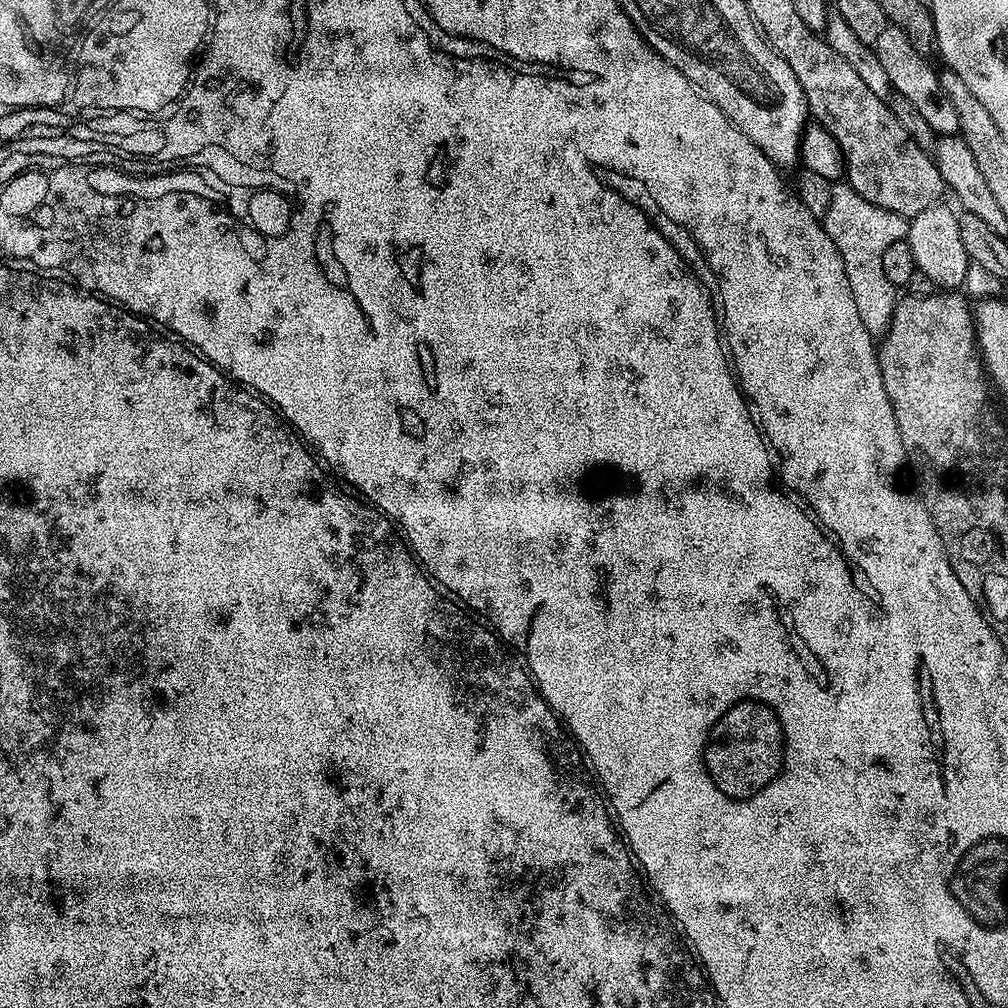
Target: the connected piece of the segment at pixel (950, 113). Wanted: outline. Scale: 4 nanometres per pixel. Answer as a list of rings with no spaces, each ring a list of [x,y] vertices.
[[[889,26],[882,30],[882,35],[874,47],[878,62],[882,62],[883,68],[886,69],[886,78],[890,78],[893,93],[906,98],[922,114],[922,118],[926,118],[927,125],[937,137],[957,135],[960,130],[958,114],[954,106],[950,106],[950,98],[946,98],[942,90],[940,72],[931,68],[932,64],[928,58],[922,57],[914,50],[910,38],[906,38],[902,30]]]

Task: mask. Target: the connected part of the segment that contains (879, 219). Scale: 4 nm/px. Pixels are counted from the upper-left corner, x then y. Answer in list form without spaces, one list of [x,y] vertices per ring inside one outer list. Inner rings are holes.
[[[836,182],[833,183],[830,206],[822,218],[822,223],[824,225],[824,233],[830,238],[830,242],[834,242],[834,246],[846,266],[846,278],[850,278],[850,294],[854,294],[854,302],[858,306],[858,314],[862,317],[866,330],[874,338],[883,338],[888,332],[892,315],[896,310],[898,303],[896,292],[898,292],[898,288],[897,285],[890,282],[890,278],[886,278],[886,273],[882,270],[882,253],[888,247],[894,246],[894,242],[907,237],[909,221],[890,210],[882,210],[882,206],[874,206],[870,202],[866,202],[866,198],[862,198],[862,194],[855,192],[847,182]]]

